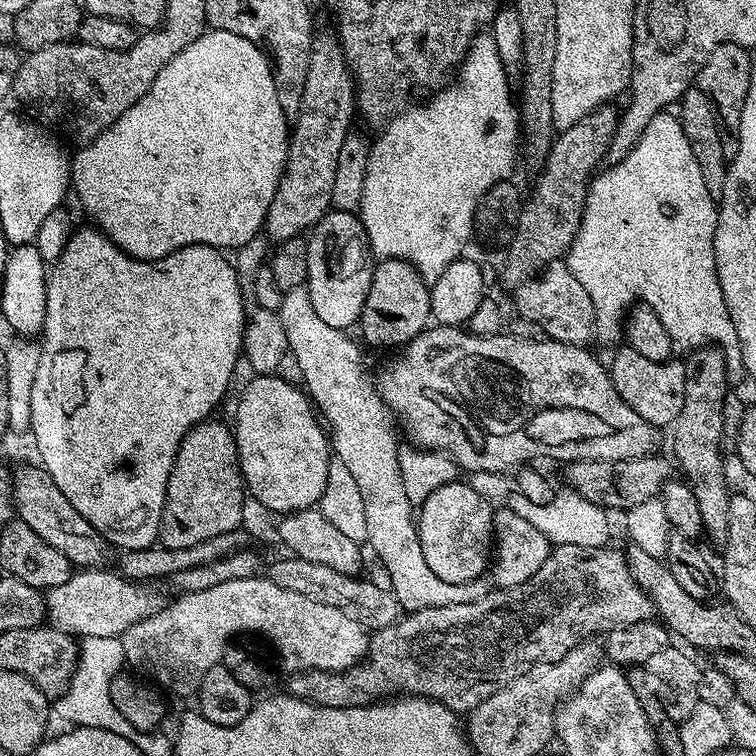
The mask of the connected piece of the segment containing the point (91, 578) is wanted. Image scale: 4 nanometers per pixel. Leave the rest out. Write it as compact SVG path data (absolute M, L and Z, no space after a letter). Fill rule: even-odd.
M100 566L76 570L69 580L62 582L62 586L47 589L46 616L52 619L49 620L51 627L76 638L120 638L131 624L161 607L162 599L152 586L144 582L133 582L121 576L119 571L104 570Z

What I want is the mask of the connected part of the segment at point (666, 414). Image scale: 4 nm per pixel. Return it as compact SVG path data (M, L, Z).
M624 346L610 363L612 385L614 390L618 390L622 402L634 410L634 414L642 414L642 418L654 426L672 426L682 414L684 399L688 394L686 368L683 363L667 364L664 360L651 358L651 355L634 351L631 346Z

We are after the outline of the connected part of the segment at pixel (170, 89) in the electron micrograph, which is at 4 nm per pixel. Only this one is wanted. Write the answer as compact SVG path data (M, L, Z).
M219 30L205 31L192 44L187 44L169 64L160 71L158 78L118 118L112 123L104 133L96 137L95 140L83 145L82 158L84 164L84 176L75 177L74 192L84 199L82 208L85 213L93 216L95 227L103 235L107 236L112 243L120 247L127 256L132 256L135 260L161 260L164 256L169 256L171 252L182 250L191 244L208 244L212 248L221 250L239 250L251 245L252 239L265 227L270 202L274 202L274 194L280 185L280 179L284 177L284 163L288 160L288 145L290 143L290 120L284 117L286 111L282 103L281 93L276 93L277 85L274 83L274 68L269 57L265 55L261 47L252 43L245 36L235 36L232 32L222 32Z

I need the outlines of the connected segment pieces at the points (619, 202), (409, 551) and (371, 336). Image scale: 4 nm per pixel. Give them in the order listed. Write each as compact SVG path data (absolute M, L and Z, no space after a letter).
M668 115L653 116L647 131L627 158L591 181L580 229L567 250L566 263L574 278L582 282L586 294L590 294L590 302L594 302L599 335L612 336L619 328L621 331L622 317L635 296L644 296L643 303L648 306L666 303L665 288L676 292L676 304L670 305L668 312L676 316L681 334L692 335L693 345L712 346L723 328L733 327L716 272L718 204L702 178L683 123L675 115Z
M372 424L372 428L364 428L364 436L348 440L352 448L348 448L348 461L344 463L350 474L354 474L354 482L358 482L362 490L368 527L372 531L370 545L380 555L380 560L392 579L391 591L405 605L412 604L408 606L465 604L479 596L487 596L490 591L487 579L471 580L465 587L463 584L442 582L442 578L432 574L420 545L417 525L408 521L410 503L399 470L399 447L396 439L394 432L384 432L380 424Z
M392 258L377 267L368 291L367 307L380 316L365 314L358 321L358 329L372 348L403 346L419 332L429 327L432 314L432 294L423 276L407 259Z

